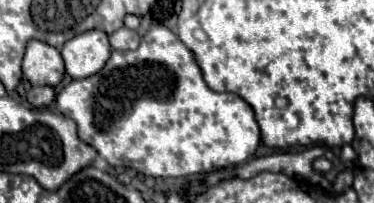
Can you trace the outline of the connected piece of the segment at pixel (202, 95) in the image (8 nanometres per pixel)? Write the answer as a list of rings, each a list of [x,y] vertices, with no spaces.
[[[154,25],[150,27],[150,31],[144,35],[144,39],[140,41],[138,49],[134,51],[112,51],[108,63],[104,65],[104,69],[92,77],[86,77],[86,79],[74,79],[70,81],[58,95],[56,95],[56,109],[58,113],[62,113],[64,117],[76,121],[78,125],[78,137],[92,145],[100,157],[104,157],[112,167],[126,167],[126,169],[134,169],[138,173],[142,173],[144,177],[190,177],[190,175],[198,175],[198,173],[212,173],[216,169],[228,169],[228,167],[234,167],[234,165],[242,165],[246,163],[254,151],[258,149],[260,145],[260,129],[258,129],[258,123],[254,119],[254,111],[252,107],[240,99],[238,95],[234,93],[216,93],[212,91],[204,79],[202,79],[202,73],[192,57],[192,53],[184,47],[184,43],[178,39],[178,35],[174,35],[170,29],[162,27],[162,25]]]

